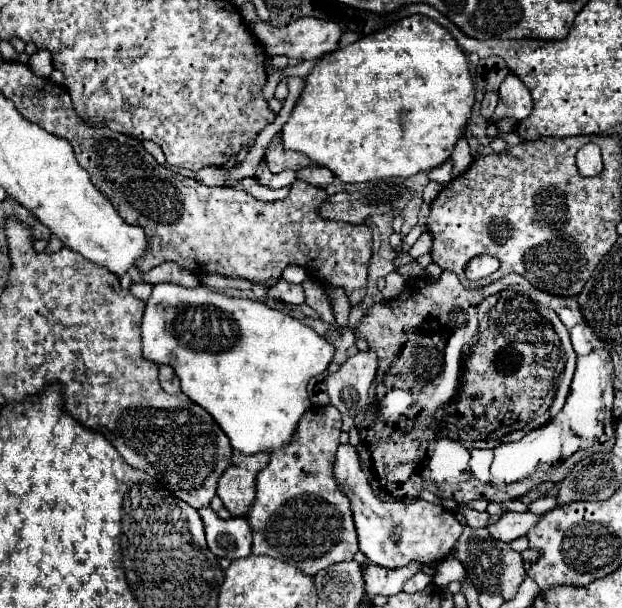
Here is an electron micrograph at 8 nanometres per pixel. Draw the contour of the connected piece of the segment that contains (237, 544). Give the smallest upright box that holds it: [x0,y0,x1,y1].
[198,508,252,560]

